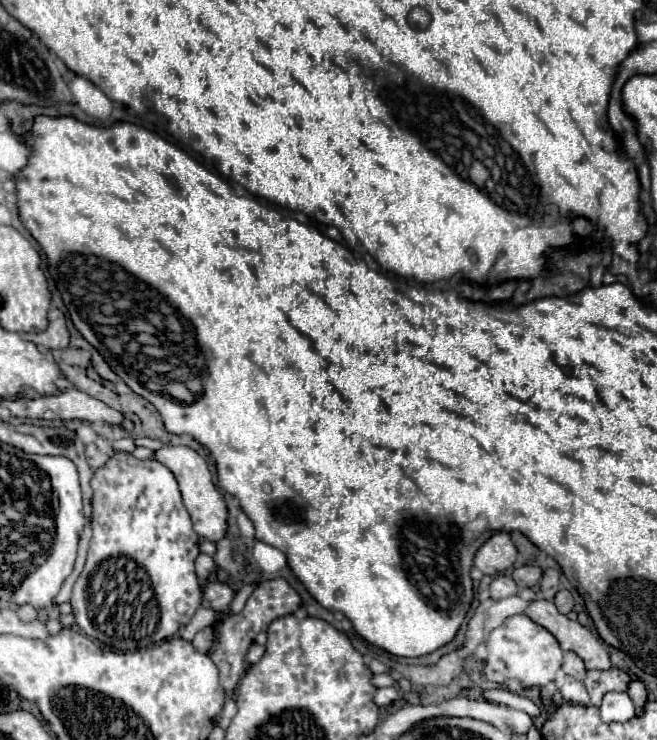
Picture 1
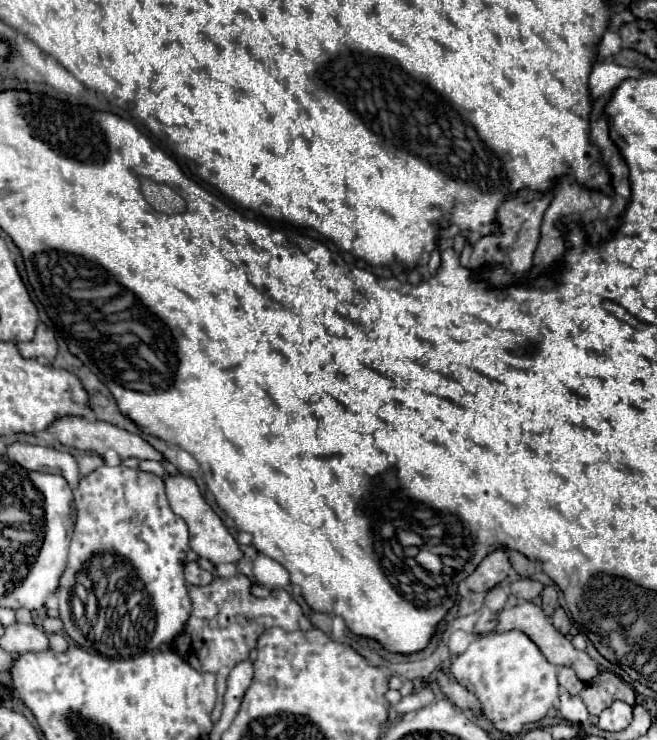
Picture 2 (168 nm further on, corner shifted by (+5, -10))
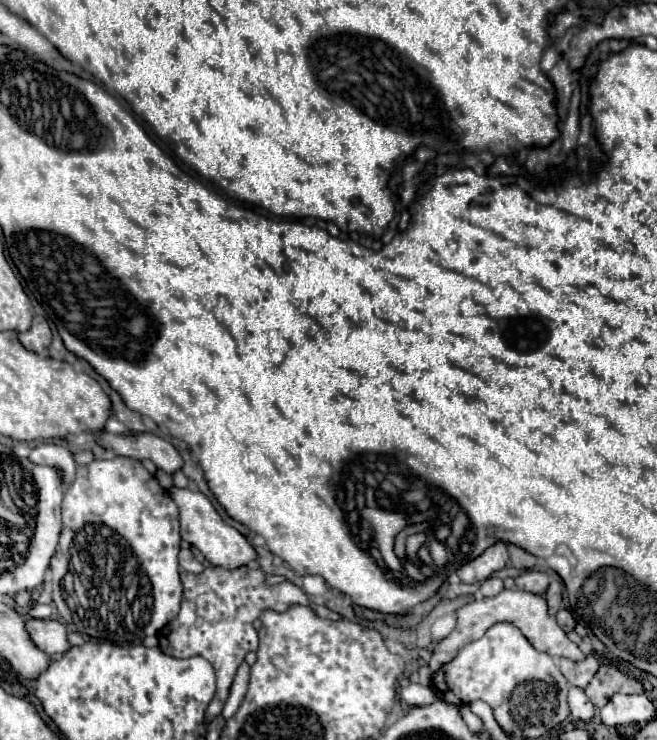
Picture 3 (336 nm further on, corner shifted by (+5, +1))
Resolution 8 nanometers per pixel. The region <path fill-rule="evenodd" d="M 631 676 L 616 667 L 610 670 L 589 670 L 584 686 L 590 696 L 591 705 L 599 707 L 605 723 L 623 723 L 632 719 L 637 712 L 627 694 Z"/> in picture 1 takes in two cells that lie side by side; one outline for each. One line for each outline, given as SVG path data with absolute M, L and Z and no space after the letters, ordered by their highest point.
M612 667L604 671L593 669L587 671L583 683L590 696L591 705L600 707L605 694L612 691L627 691L630 681L631 676L627 672Z
M627 691L610 692L604 695L599 707L601 719L605 723L623 723L632 719L637 712Z

